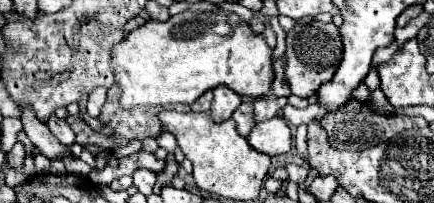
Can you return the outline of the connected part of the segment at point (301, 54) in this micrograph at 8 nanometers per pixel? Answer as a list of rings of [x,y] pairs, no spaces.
[[[317,20],[309,22],[309,24],[297,22],[293,26],[293,30],[287,34],[287,52],[285,52],[285,58],[287,58],[285,76],[289,80],[291,92],[301,98],[307,98],[313,92],[317,92],[321,84],[325,84],[327,80],[333,78],[333,74],[343,58],[341,52],[343,52],[343,44],[341,44],[339,28],[333,22],[329,22],[329,24],[323,24]]]

